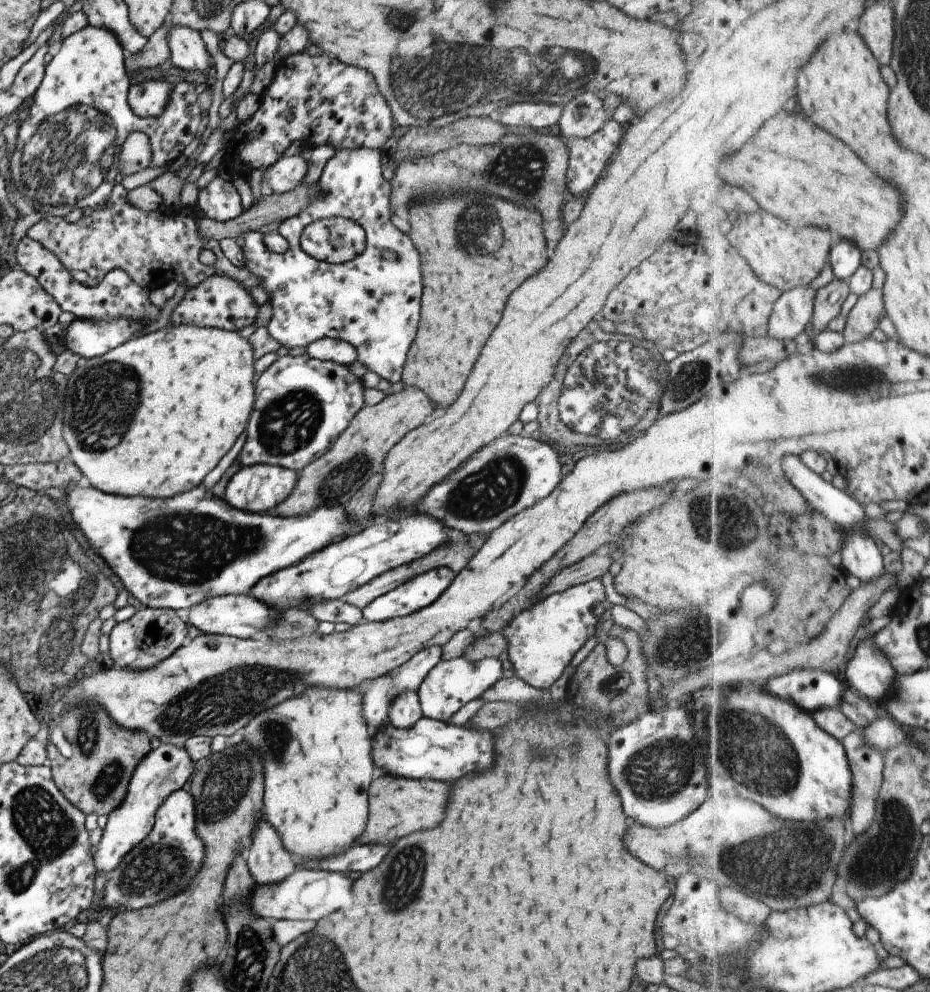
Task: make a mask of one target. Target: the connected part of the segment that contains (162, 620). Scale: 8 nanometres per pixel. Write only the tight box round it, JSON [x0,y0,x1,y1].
[107,607,188,670]

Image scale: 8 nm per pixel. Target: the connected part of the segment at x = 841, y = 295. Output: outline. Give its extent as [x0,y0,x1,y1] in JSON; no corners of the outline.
[809,279,853,346]

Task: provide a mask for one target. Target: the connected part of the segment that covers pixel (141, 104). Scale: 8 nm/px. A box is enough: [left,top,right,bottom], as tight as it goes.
[127,80,171,117]

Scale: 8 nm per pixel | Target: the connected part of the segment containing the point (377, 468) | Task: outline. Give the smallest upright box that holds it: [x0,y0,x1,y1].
[272,385,438,517]

